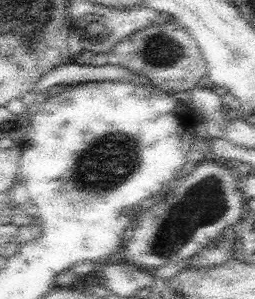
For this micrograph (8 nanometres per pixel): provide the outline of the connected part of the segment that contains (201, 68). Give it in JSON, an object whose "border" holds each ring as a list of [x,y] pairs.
{"border":[[[176,19],[164,24],[154,23],[134,32],[117,42],[107,55],[108,64],[120,65],[146,76],[154,86],[168,94],[191,91],[196,85],[206,82],[208,69],[202,49],[188,29]]]}

